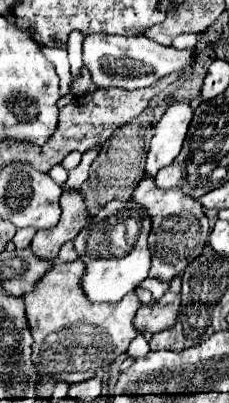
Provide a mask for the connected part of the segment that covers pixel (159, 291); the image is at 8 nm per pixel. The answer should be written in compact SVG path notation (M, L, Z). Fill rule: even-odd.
M146 278L139 287L149 290L155 299L159 299L168 289L168 283L161 282L157 278Z

